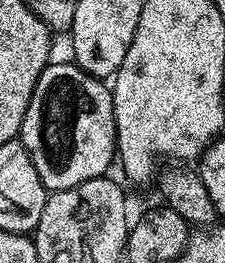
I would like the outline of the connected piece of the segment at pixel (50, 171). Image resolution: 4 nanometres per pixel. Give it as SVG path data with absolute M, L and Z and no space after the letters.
M68 63L46 64L31 94L25 123L21 125L19 133L21 144L27 150L27 154L31 154L31 162L35 162L35 170L39 170L39 178L50 193L65 191L89 179L104 177L112 164L114 167L117 151L117 127L110 85L104 79L88 76L85 71L77 67L76 63Z

